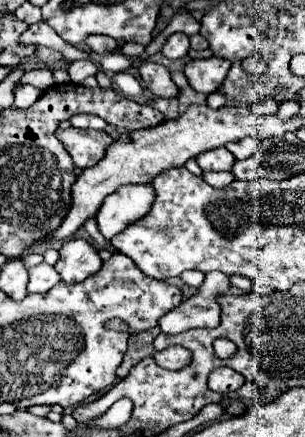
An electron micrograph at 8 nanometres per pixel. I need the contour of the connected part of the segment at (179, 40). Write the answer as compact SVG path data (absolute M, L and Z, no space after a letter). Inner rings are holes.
M174 33L166 39L166 43L162 47L162 55L168 59L180 59L186 55L188 49L190 49L188 35L186 33Z

